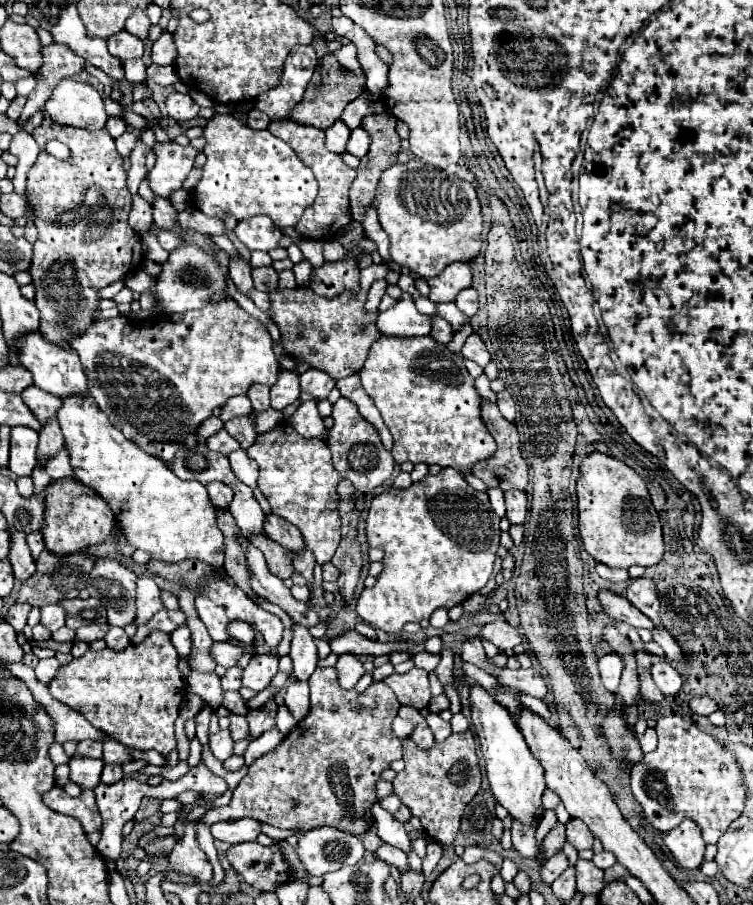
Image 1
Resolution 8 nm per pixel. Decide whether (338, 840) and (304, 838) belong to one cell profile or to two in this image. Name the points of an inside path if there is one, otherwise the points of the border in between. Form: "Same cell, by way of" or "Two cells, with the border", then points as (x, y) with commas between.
Same cell, by way of (337, 838)

